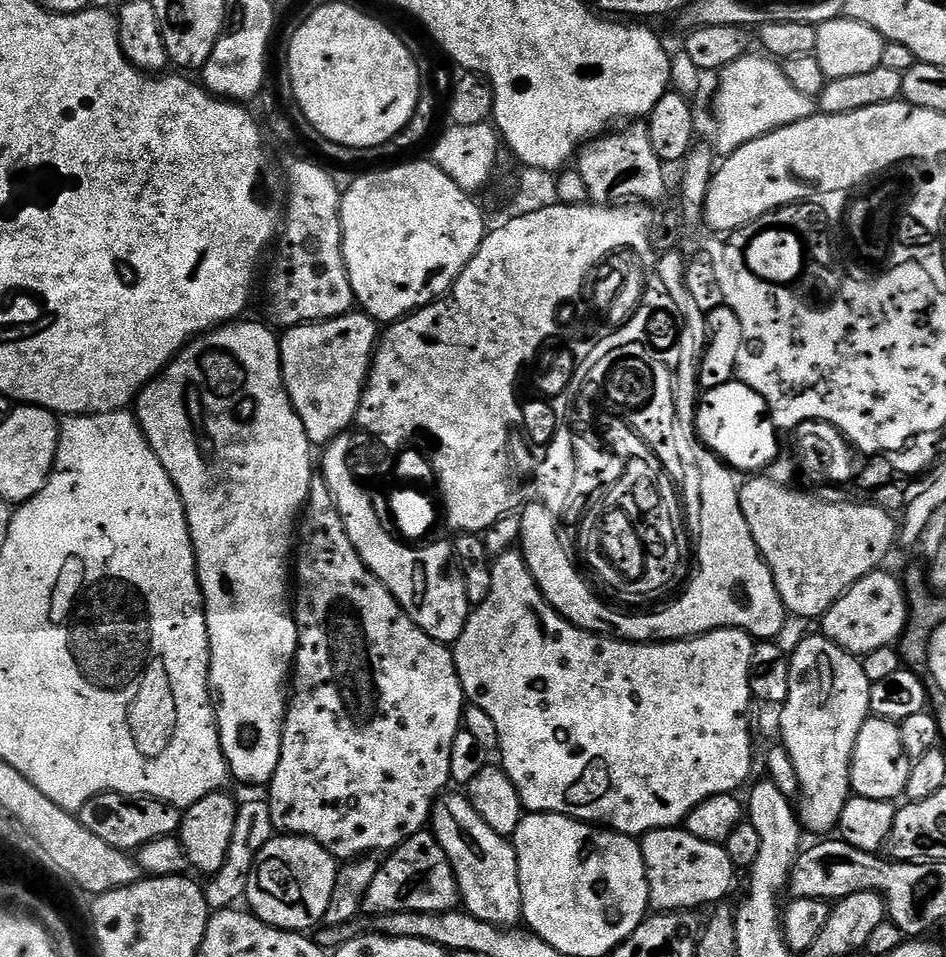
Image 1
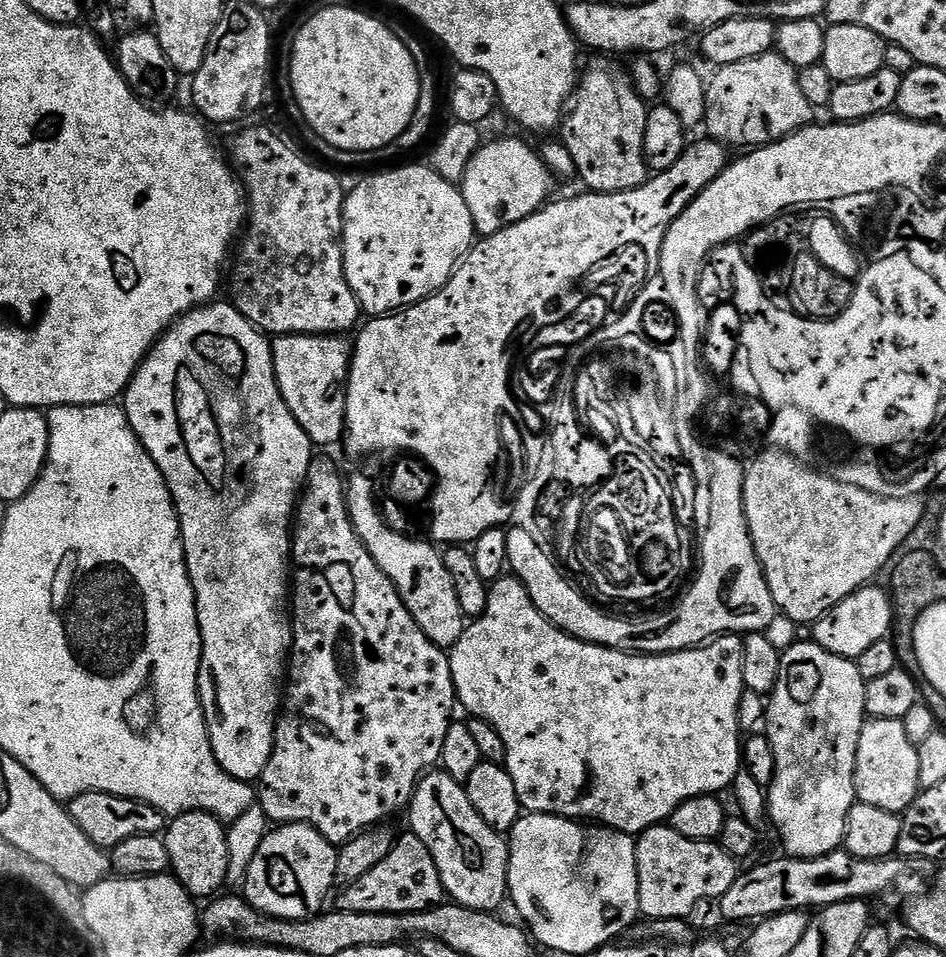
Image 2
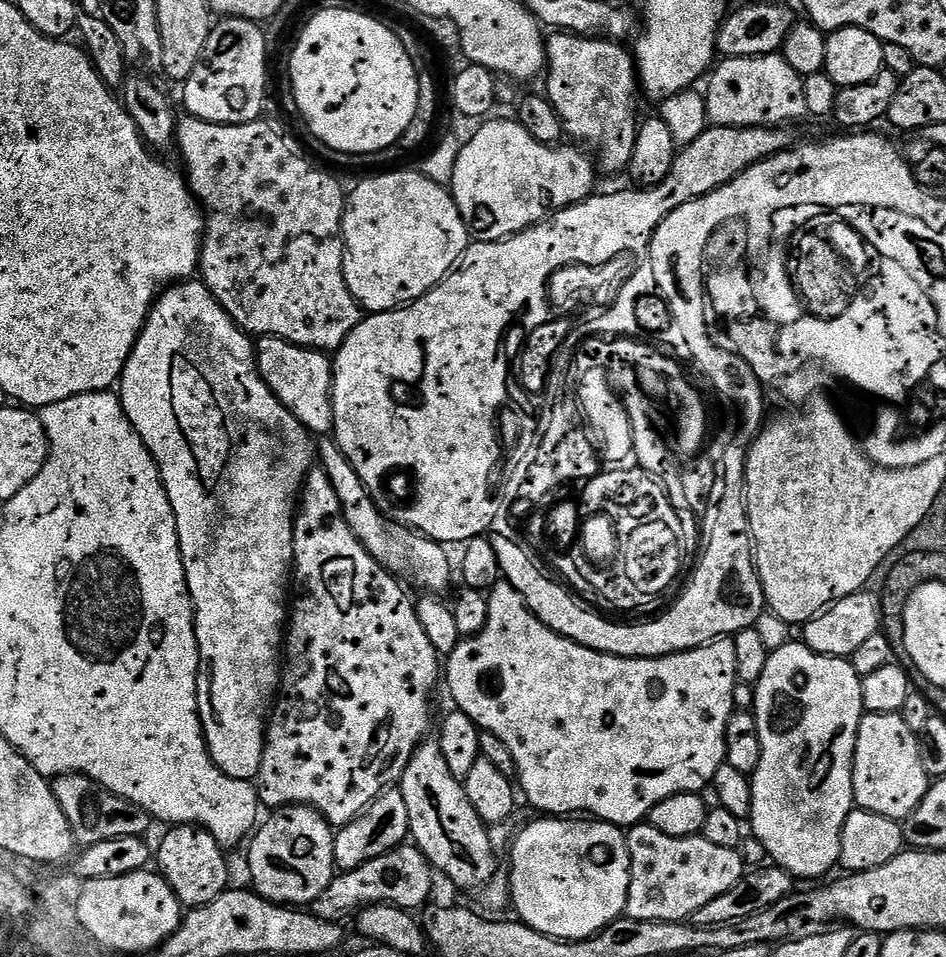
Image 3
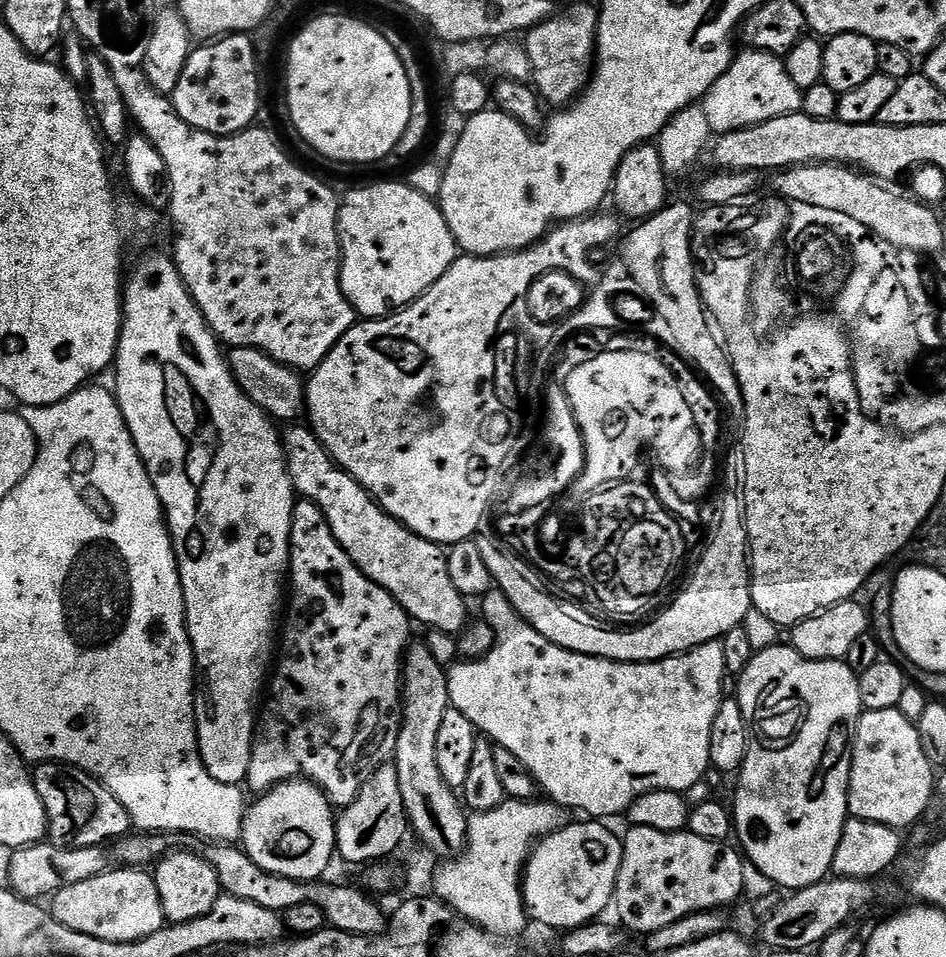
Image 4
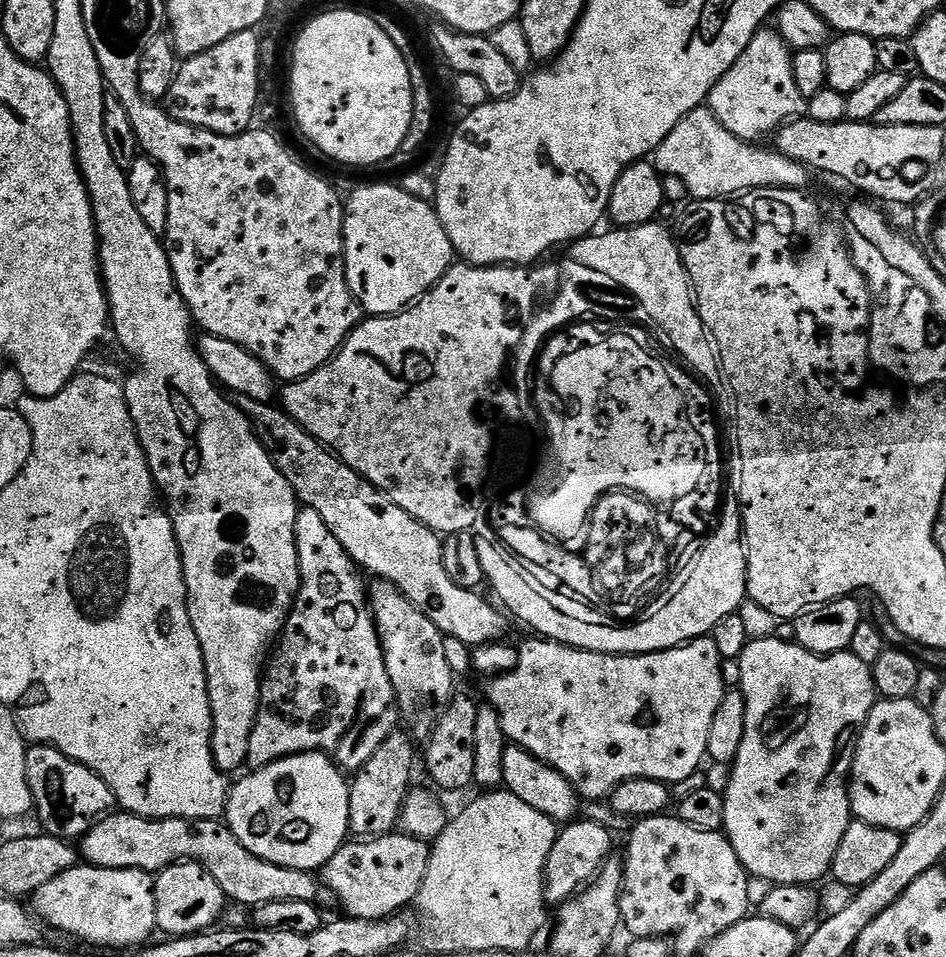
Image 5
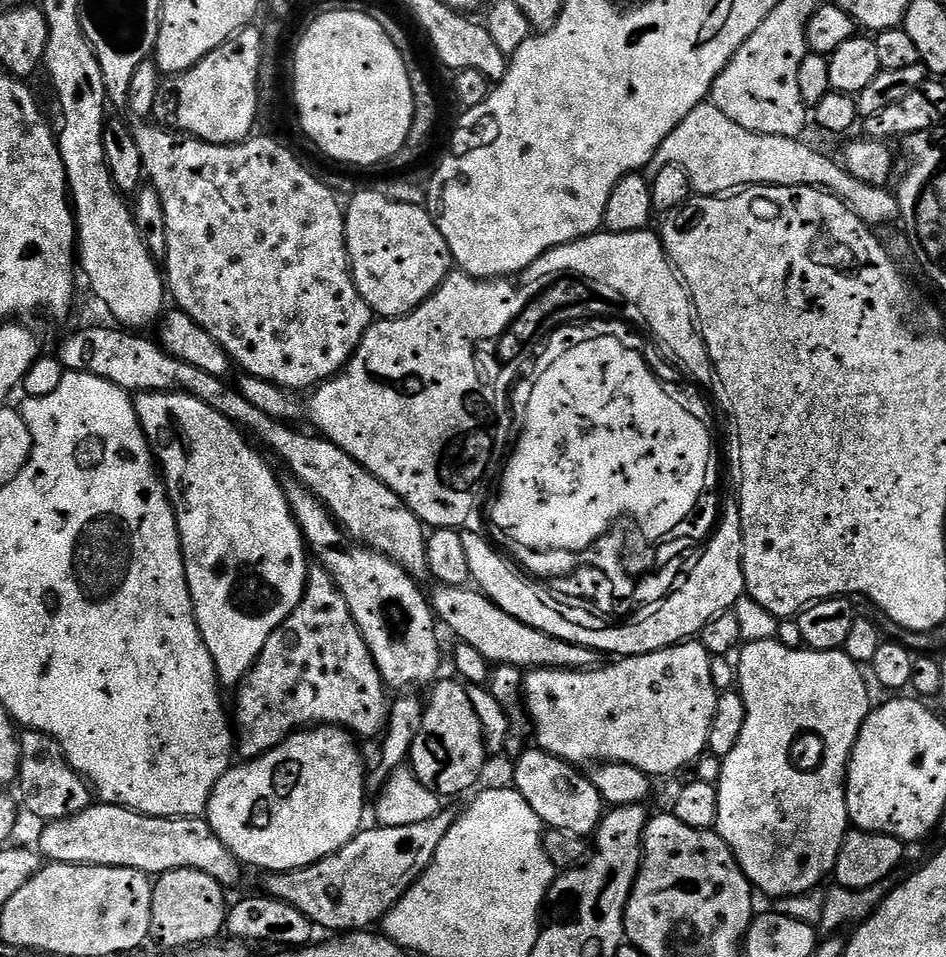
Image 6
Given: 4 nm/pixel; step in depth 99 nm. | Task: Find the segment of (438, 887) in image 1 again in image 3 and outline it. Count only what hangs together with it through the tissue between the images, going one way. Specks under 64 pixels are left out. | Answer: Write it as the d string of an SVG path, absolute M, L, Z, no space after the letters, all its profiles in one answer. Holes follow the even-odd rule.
M405 842L354 870L341 871L330 882L330 886L318 894L310 910L318 919L326 922L344 922L347 916L355 917L372 904L393 904L395 908L417 910L427 902L432 892L432 876L434 869L424 857L424 851L415 843Z

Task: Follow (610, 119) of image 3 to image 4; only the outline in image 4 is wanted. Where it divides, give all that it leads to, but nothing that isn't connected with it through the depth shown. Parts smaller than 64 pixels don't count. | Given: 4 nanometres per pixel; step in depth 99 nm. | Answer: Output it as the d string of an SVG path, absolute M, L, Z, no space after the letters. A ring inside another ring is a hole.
M595 3L576 4L569 12L564 12L561 16L560 13L554 14L546 23L538 25L537 28L528 29L526 47L530 62L533 63L534 87L549 105L552 103L560 104L556 106L567 106L584 95L588 85L592 83L594 65L598 60L596 36L599 30L600 13Z

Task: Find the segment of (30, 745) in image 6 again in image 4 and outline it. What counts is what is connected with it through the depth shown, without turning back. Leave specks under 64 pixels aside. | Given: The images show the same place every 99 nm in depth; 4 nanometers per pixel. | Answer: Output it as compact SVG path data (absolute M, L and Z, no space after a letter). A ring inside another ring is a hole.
M40 762L35 765L34 779L36 789L46 806L48 814L48 836L51 843L61 848L85 848L86 846L104 846L113 840L119 841L133 831L132 816L122 806L122 802L110 789L101 784L96 777L91 776L87 770L73 764L57 764L55 762Z

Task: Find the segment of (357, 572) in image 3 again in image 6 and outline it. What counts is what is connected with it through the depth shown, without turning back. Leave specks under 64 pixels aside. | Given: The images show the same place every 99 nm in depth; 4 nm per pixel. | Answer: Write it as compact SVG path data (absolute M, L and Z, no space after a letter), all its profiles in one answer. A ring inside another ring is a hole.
M322 566L309 571L308 586L300 605L280 623L270 638L266 638L262 654L258 654L254 666L245 674L235 692L234 748L241 761L257 760L262 754L274 750L274 746L293 732L309 726L343 728L356 738L379 737L385 731L389 717L390 697L387 696L384 679L380 677L378 666L350 614L350 606L336 585L336 579Z

